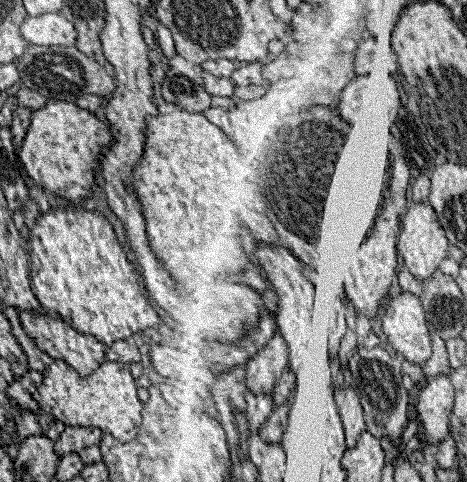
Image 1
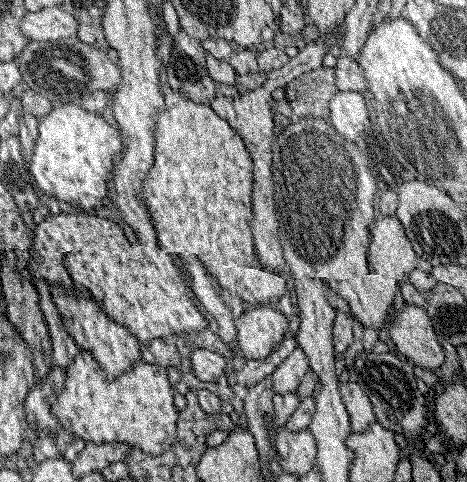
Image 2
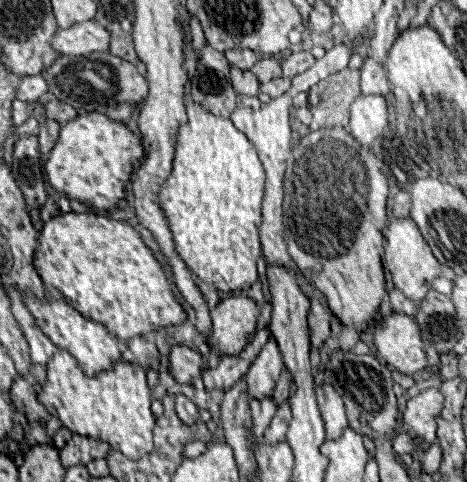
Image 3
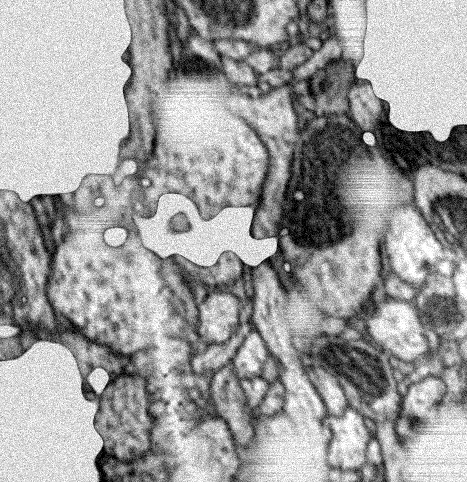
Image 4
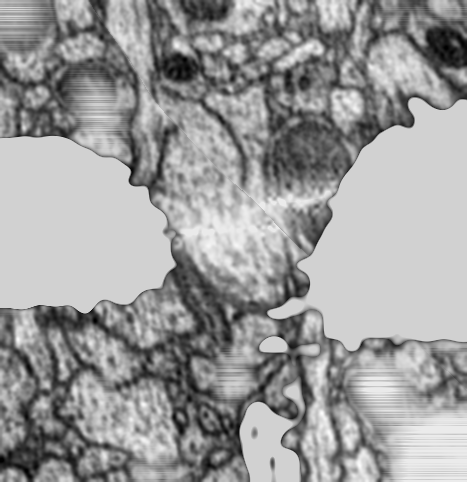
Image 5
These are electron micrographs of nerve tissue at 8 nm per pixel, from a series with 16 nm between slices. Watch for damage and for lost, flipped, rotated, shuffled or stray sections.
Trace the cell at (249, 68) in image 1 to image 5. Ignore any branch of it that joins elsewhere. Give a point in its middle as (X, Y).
(237, 52)

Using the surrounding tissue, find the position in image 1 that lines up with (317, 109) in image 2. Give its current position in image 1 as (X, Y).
(325, 99)

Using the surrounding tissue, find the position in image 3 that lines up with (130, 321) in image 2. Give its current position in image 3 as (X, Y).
(108, 318)

